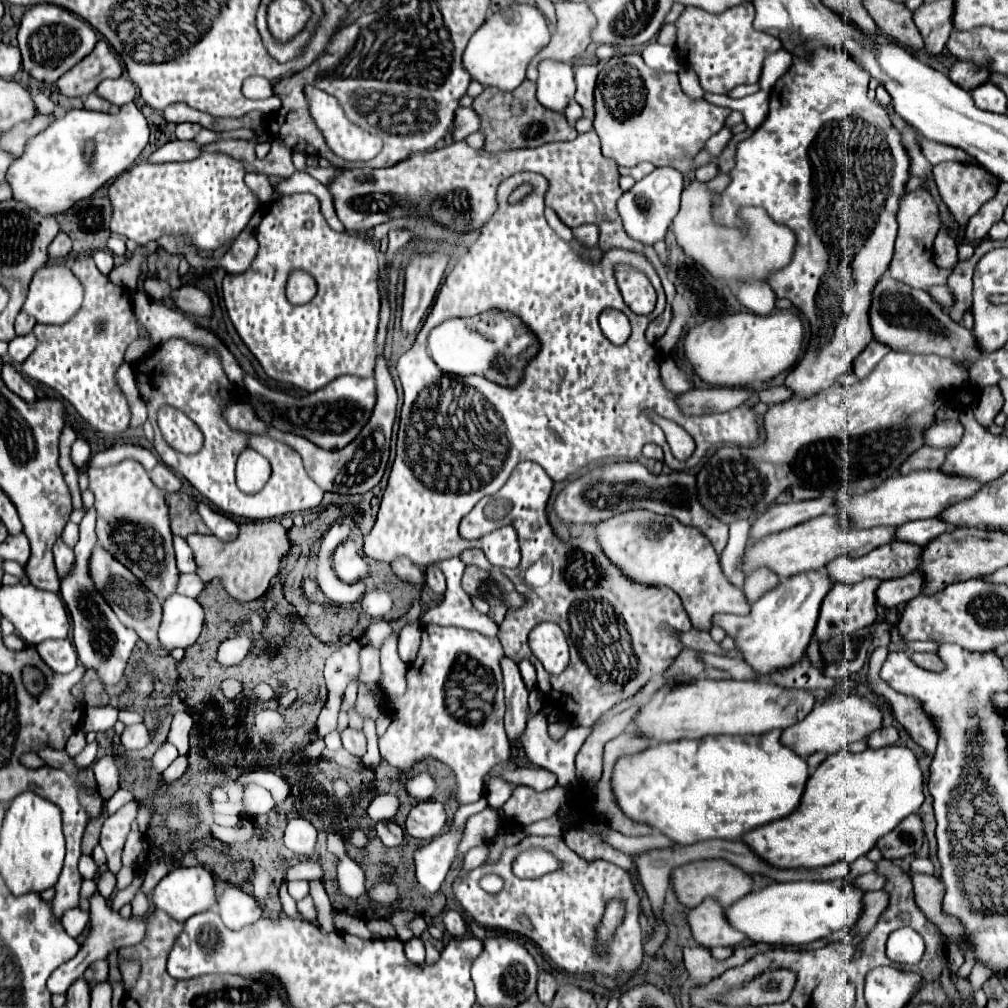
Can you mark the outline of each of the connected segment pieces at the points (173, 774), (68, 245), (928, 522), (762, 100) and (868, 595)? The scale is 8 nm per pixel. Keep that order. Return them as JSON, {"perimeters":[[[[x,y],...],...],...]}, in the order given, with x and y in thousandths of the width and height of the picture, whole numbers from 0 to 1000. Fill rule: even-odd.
{"perimeters":[[[[177,751],[165,765],[163,765],[163,771],[165,771],[165,775],[173,775],[173,773],[177,773],[183,765],[185,765],[185,761],[187,761],[187,757],[185,757],[185,751]]],[[[58,231],[56,237],[54,237],[54,239],[50,241],[50,245],[48,245],[48,253],[50,253],[52,257],[65,255],[69,249],[71,249],[71,239],[69,239],[69,235],[67,235],[65,231]]],[[[925,513],[925,515],[911,515],[911,517],[901,517],[899,521],[889,523],[889,537],[897,537],[897,539],[907,539],[917,543],[925,533],[931,533],[938,527],[944,527],[946,523]]],[[[752,90],[738,98],[724,98],[722,94],[704,94],[704,92],[700,92],[698,96],[708,104],[734,110],[738,116],[738,122],[744,128],[750,128],[762,114],[762,92],[760,90]]],[[[857,574],[849,580],[829,578],[813,600],[813,610],[812,610],[808,632],[815,638],[829,632],[830,622],[834,628],[844,630],[859,620],[865,620],[869,616],[869,590],[867,588],[869,588],[871,578],[873,578],[871,574]]]]}

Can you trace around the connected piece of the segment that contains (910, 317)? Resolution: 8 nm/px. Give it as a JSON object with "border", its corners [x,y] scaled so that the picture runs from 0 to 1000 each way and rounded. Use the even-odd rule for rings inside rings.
{"border":[[[877,273],[865,287],[863,301],[863,324],[869,338],[883,342],[887,348],[897,348],[905,352],[933,352],[950,358],[968,360],[974,352],[966,342],[966,332],[954,320],[942,316],[942,313],[919,291],[911,287],[903,287],[903,283],[895,279],[887,279]]]}

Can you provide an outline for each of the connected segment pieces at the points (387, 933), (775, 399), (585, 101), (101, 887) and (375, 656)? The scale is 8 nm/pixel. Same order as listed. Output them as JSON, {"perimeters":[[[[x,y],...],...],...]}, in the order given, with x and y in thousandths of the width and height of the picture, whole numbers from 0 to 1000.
{"perimeters":[[[[367,912],[367,914],[363,914],[363,920],[365,920],[369,926],[375,926],[375,928],[379,928],[379,930],[393,930],[391,920],[389,920],[383,912]]],[[[762,384],[758,388],[752,390],[754,398],[760,400],[760,402],[770,402],[770,400],[776,400],[776,398],[782,398],[786,394],[784,388],[780,388],[780,384]]],[[[575,64],[571,66],[571,100],[573,104],[583,110],[589,112],[589,84],[591,84],[591,74],[593,68],[591,64]]],[[[108,863],[104,864],[96,876],[96,881],[101,887],[101,889],[108,894],[109,890],[113,885],[113,881],[115,879],[115,869],[109,866]]],[[[361,640],[357,644],[357,676],[377,678],[377,644]]]]}

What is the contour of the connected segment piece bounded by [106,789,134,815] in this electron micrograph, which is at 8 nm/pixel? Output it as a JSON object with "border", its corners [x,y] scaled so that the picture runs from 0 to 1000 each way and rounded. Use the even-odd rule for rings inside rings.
{"border":[[[117,783],[117,785],[113,787],[113,791],[105,797],[105,809],[113,809],[113,807],[115,807],[123,797],[127,797],[127,795],[133,795],[131,787],[125,785],[125,783]]]}

